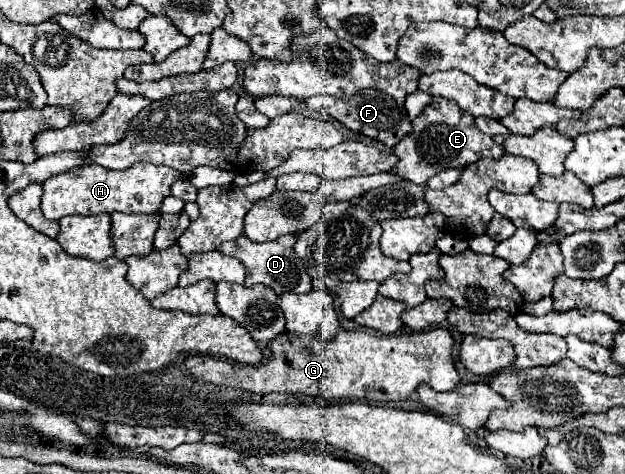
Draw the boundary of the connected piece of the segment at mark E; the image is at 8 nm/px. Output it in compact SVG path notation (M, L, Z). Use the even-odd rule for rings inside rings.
M431 98L425 110L411 122L411 128L411 134L403 136L401 142L393 146L393 154L399 158L395 174L419 186L425 186L433 174L445 168L465 168L479 158L503 156L503 148L475 126L475 118L447 98Z

